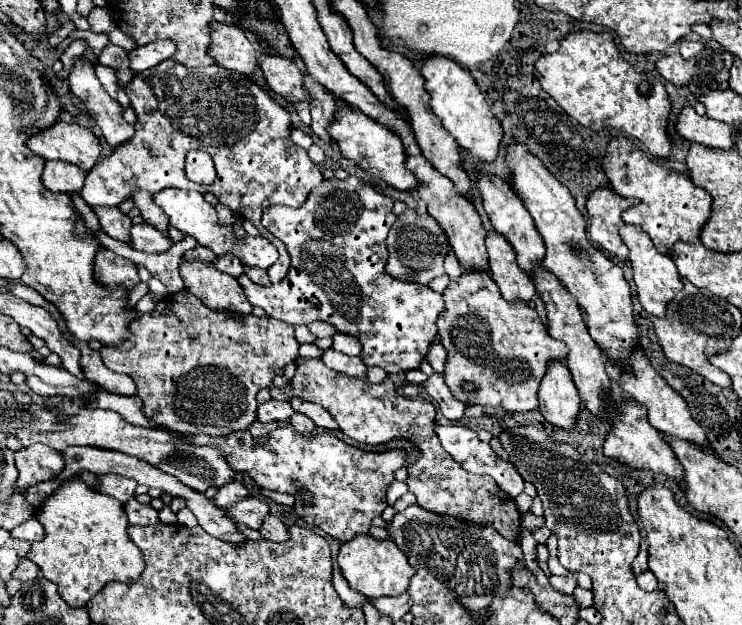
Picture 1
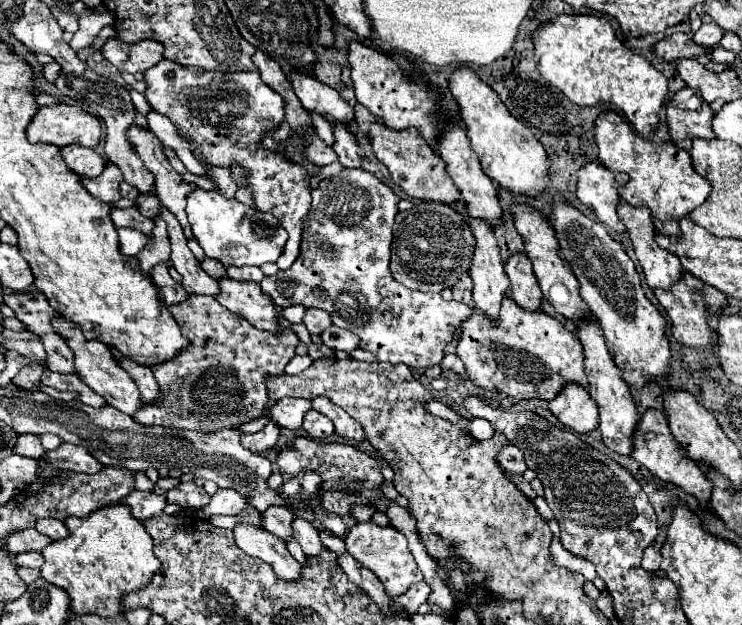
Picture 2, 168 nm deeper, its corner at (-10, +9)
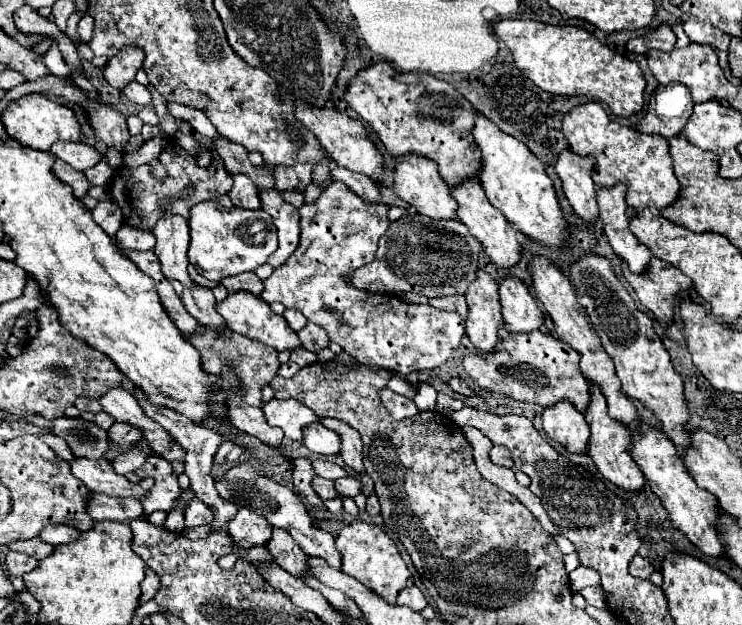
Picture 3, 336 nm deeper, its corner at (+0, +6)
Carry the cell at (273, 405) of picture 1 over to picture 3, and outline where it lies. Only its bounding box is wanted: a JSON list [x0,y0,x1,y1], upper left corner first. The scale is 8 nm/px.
[263,399,319,441]

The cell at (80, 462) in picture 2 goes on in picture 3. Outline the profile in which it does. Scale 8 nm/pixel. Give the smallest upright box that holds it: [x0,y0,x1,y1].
[71,459,147,499]

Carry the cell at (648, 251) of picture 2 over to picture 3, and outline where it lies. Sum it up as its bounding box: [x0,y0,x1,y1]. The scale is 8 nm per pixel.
[597,183,653,273]

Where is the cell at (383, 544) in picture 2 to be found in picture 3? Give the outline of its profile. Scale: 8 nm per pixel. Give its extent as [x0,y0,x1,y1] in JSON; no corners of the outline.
[335,521,413,605]

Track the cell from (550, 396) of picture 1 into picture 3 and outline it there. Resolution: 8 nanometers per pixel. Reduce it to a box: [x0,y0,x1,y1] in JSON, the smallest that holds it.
[543,401,589,453]

